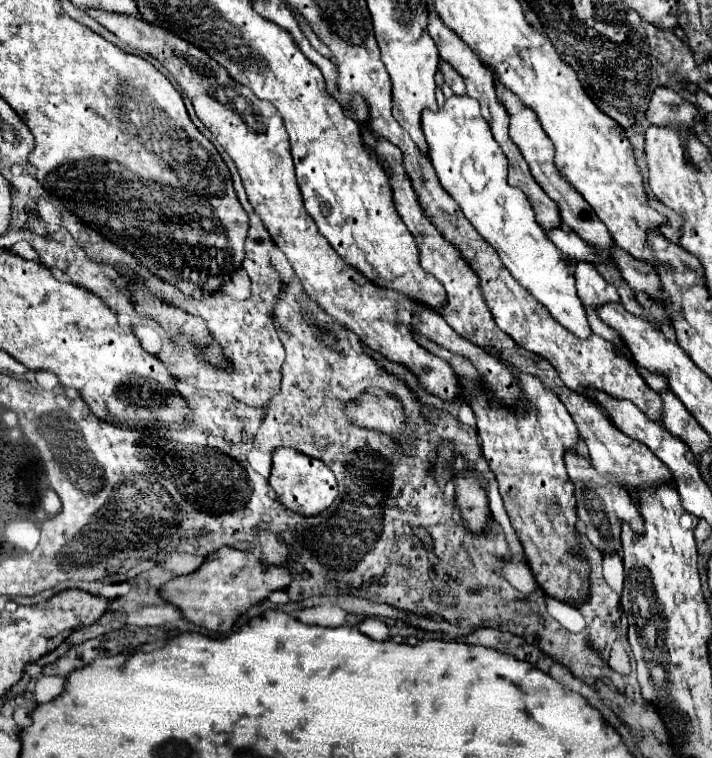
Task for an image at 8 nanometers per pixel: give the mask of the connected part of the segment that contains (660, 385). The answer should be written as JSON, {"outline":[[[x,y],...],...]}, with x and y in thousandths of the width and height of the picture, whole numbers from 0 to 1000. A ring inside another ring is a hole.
{"outline":[[[896,485],[896,491],[904,496],[904,501],[910,504],[910,509],[916,512],[916,515],[921,515],[921,517],[927,517],[927,515],[933,515],[933,512],[938,512],[938,507],[933,507],[933,496],[916,496],[913,491],[904,491],[902,485]]]}

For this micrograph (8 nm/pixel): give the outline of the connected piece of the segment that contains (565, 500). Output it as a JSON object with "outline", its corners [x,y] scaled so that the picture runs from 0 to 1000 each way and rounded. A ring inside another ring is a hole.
{"outline":[[[581,438],[581,449],[601,464],[626,475],[640,491],[649,520],[669,546],[677,599],[699,633],[708,670],[733,715],[742,747],[747,749],[756,770],[770,786],[781,792],[820,792],[826,784],[826,747],[806,734],[812,726],[809,657],[792,617],[792,596],[809,591],[812,580],[812,567],[803,549],[784,528],[784,522],[767,512],[756,496],[733,493],[725,483],[705,475],[702,464],[691,456],[680,462],[728,499],[736,517],[733,536],[708,536],[705,530],[697,530],[674,491],[657,472],[635,467],[632,462],[587,438]]]}

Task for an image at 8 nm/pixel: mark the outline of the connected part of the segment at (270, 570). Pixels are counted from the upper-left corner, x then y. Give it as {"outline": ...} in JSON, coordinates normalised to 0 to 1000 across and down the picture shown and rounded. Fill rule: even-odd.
{"outline":[[[315,720],[303,726],[278,752],[261,760],[236,765],[228,773],[228,786],[250,799],[267,821],[287,826],[298,834],[323,834],[334,813],[348,807],[357,797],[371,794],[379,781],[399,778],[410,768],[410,755],[396,747],[376,747],[354,731]]]}

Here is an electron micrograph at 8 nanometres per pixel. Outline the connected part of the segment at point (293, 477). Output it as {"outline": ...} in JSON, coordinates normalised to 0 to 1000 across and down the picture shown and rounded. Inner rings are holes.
{"outline":[[[388,591],[382,602],[382,625],[376,636],[388,646],[393,662],[424,681],[444,681],[455,675],[475,654],[475,639],[466,628],[466,620],[461,620],[461,615],[452,607],[430,602],[413,591]]]}

